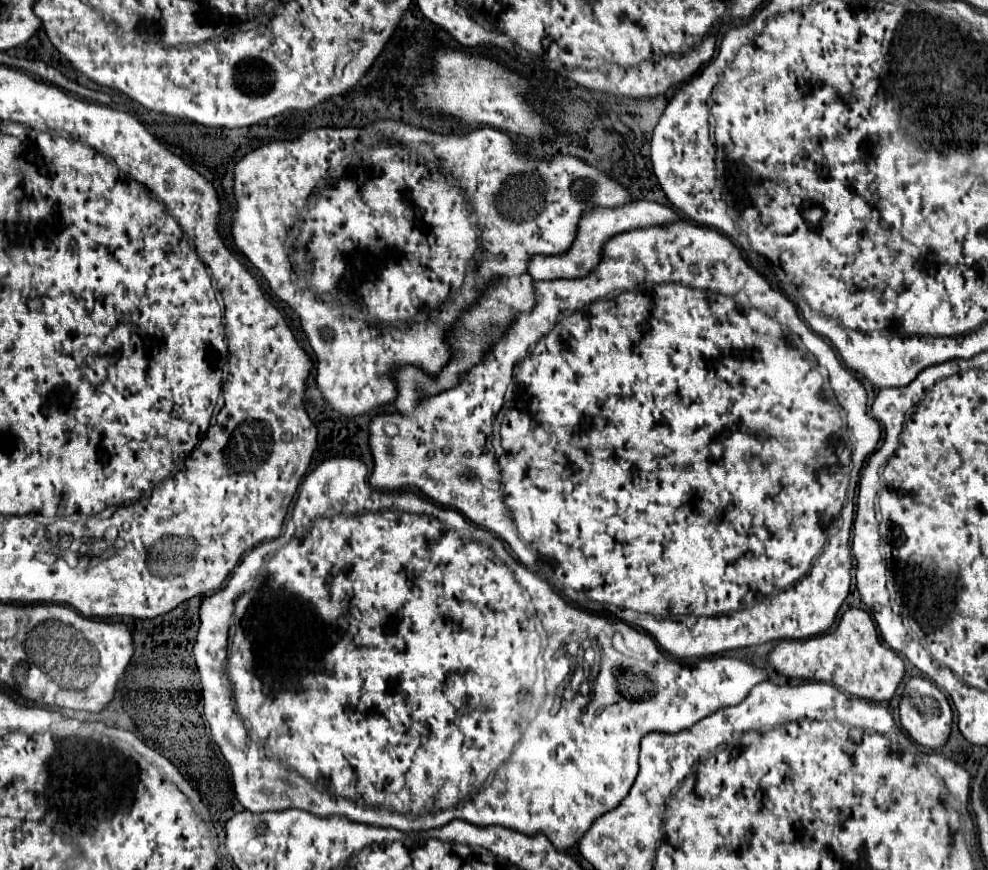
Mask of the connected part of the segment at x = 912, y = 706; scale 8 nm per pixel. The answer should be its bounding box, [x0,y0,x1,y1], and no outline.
[900,677,952,751]

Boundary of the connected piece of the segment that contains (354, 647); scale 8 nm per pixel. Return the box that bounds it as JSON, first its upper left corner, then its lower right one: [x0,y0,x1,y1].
[194,457,766,851]

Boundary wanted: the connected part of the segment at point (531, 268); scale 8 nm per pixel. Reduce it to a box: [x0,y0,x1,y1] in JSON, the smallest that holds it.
[528,201,680,281]

